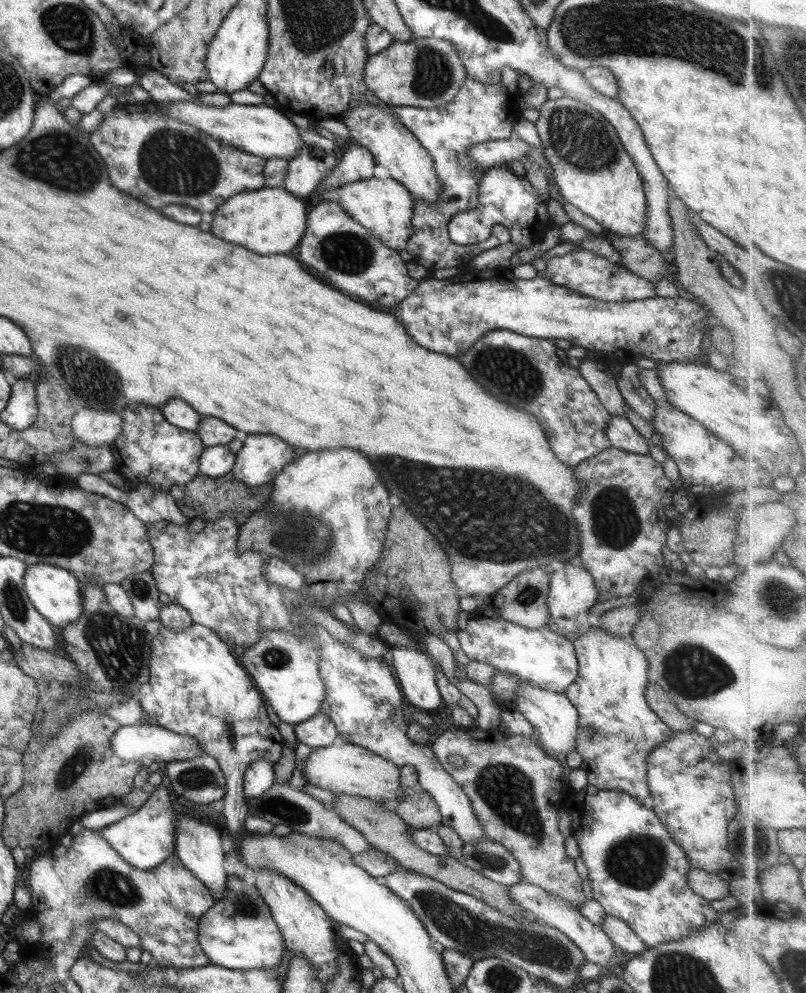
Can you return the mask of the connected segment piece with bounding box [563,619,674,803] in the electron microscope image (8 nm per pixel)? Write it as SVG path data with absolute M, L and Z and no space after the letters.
M595 619L590 631L574 637L571 641L579 664L579 677L563 694L578 712L579 732L576 736L576 752L584 761L581 769L587 772L588 782L600 790L622 791L634 796L638 802L647 803L650 797L650 787L646 778L648 756L659 746L658 744L666 742L674 734L647 704L645 690L650 684L647 677L648 659L634 645L630 636L610 635Z

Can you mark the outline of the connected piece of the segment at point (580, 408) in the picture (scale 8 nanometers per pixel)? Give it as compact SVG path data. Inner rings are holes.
M488 331L468 352L460 355L460 362L470 372L470 376L476 376L474 380L486 392L490 392L498 400L502 400L518 410L524 410L524 412L530 412L532 416L536 416L538 422L542 424L542 430L544 430L556 458L562 460L566 466L575 467L583 460L596 456L611 446L605 430L612 420L612 414L604 408L588 381L581 375L579 368L575 368L569 363L565 364L556 355L558 348L554 348L554 343L552 340L537 340L512 331ZM544 342L552 344L552 350L544 348L542 346Z

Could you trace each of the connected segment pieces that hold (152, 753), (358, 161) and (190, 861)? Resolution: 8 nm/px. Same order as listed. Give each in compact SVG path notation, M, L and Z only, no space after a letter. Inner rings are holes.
M146 720L135 726L121 726L121 728L110 738L110 744L115 756L127 762L144 761L148 765L154 762L172 763L199 758L205 754L205 750L198 741L188 735L175 734L166 731L162 726L153 725L150 722L146 726Z
M358 143L350 146L344 152L340 162L336 164L336 168L320 182L324 189L324 192L321 192L322 196L330 194L332 189L348 184L350 181L372 178L374 168L376 168L376 161L366 147L362 147Z
M176 810L177 815L177 836L174 844L174 854L180 862L200 880L208 886L215 900L220 900L228 892L228 874L224 868L226 852L222 846L222 834L214 826L203 819L196 819L188 816L184 811Z

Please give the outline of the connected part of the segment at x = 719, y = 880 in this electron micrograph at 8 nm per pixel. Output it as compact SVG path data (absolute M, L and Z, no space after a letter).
M690 867L687 879L689 887L706 900L722 900L729 894L729 884L724 875Z

